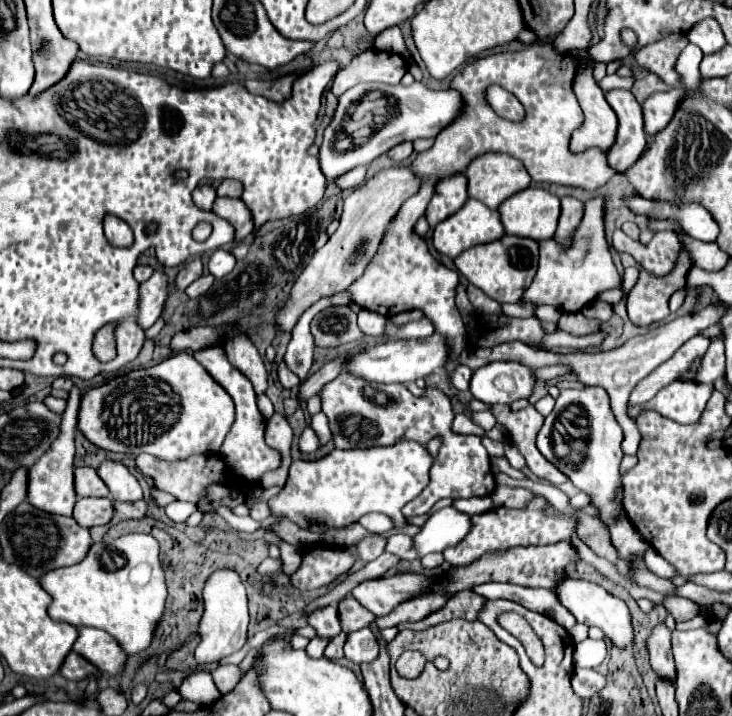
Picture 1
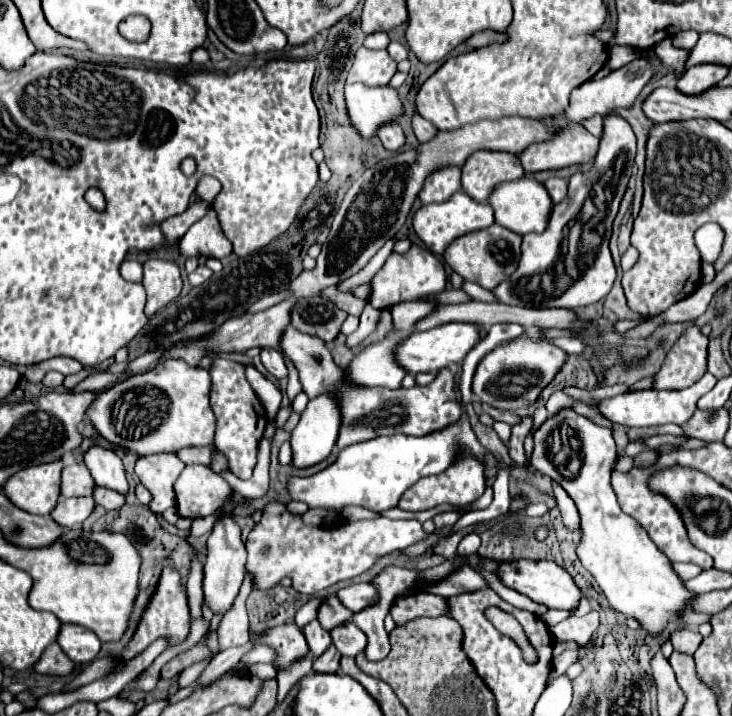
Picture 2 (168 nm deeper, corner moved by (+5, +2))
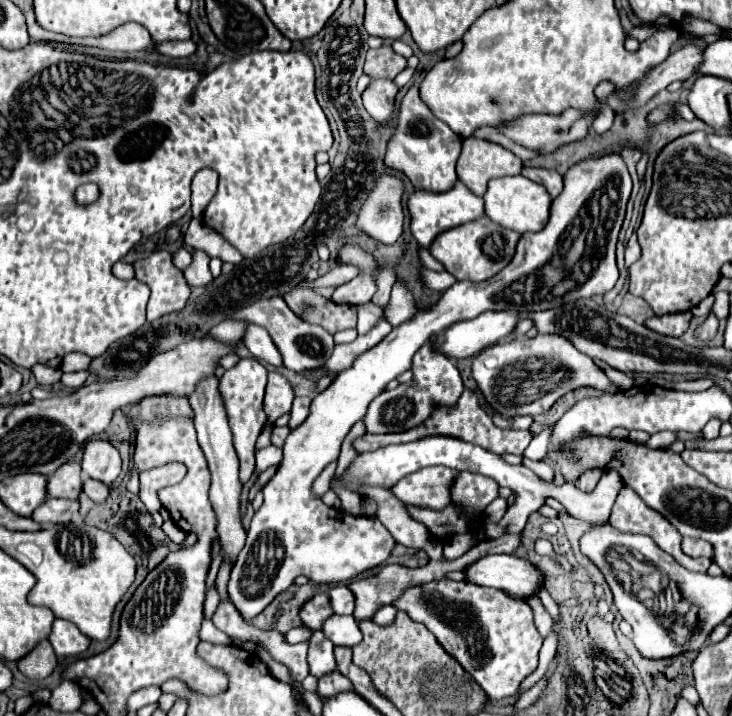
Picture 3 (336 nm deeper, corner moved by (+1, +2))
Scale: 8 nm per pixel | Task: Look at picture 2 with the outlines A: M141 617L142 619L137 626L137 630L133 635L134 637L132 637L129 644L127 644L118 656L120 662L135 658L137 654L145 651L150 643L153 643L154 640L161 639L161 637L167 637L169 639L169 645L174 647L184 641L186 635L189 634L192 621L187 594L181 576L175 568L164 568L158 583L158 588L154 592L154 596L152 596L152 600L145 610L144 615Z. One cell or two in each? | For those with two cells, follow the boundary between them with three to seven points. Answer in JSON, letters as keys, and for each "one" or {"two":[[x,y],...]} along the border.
{"A":"one"}

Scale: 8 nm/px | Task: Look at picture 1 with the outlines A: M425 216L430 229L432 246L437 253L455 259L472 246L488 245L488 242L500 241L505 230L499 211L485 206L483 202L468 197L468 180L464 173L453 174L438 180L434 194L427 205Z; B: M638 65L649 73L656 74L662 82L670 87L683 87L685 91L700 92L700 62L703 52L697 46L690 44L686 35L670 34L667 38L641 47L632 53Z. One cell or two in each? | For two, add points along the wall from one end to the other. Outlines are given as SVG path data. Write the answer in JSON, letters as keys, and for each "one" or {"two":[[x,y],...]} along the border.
{"A":{"two":[[468,197],[458,209],[443,219],[430,232]]},"B":{"two":[[689,43],[678,54],[673,64],[681,85]]}}

